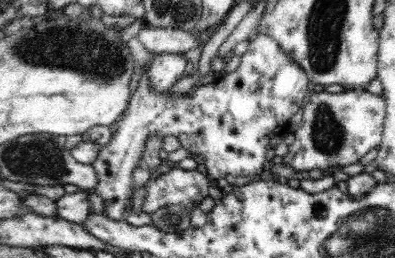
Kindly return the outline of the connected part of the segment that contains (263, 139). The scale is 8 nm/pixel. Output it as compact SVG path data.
M255 35L251 39L251 43L248 47L248 50L245 54L241 55L241 62L235 70L229 72L227 74L223 74L215 81L207 84L201 85L195 88L195 90L188 91L186 93L176 94L173 93L173 90L167 89L166 91L153 91L153 87L151 86L151 79L149 79L149 64L145 63L141 66L141 74L138 80L137 87L131 95L130 104L126 109L125 114L122 115L120 119L114 122L115 131L112 132L109 142L101 146L95 160L90 164L93 167L93 170L96 174L96 185L92 190L93 194L97 194L101 200L103 200L103 212L102 215L106 216L109 220L124 220L127 216L127 204L129 204L131 200L131 196L133 194L133 172L135 172L136 168L139 168L139 164L141 164L141 158L143 158L143 152L145 150L145 144L147 144L147 140L151 138L151 135L156 136L163 142L167 136L174 136L180 142L180 146L188 150L190 154L201 156L203 158L203 168L202 171L205 173L205 176L209 180L219 180L219 178L225 178L228 174L231 176L235 176L235 178L239 178L239 176L259 176L263 174L265 169L265 165L267 164L267 150L269 150L269 144L271 144L271 140L275 138L275 136L280 136L286 131L286 126L289 120L298 112L300 108L303 107L303 100L305 100L305 94L307 94L307 88L309 86L309 77L307 73L303 71L303 68L299 66L299 64L295 63L293 59L290 59L287 55L285 55L284 51L279 47L279 44L271 39L269 36L264 35Z

